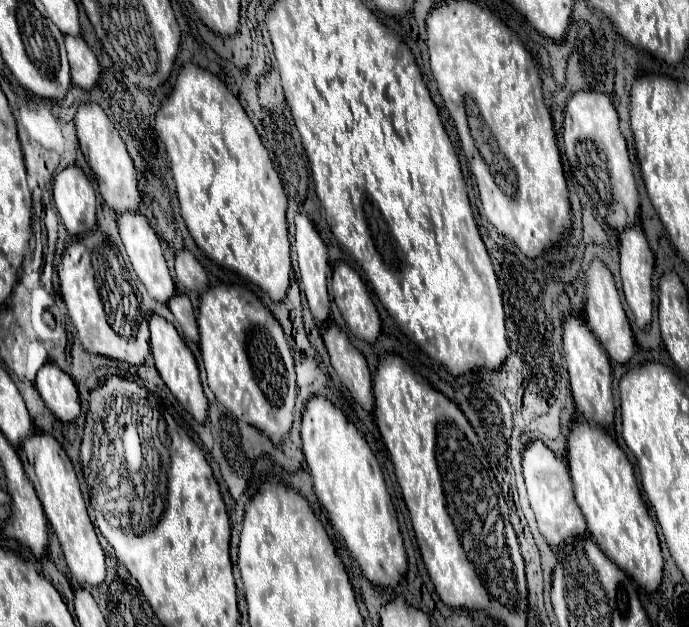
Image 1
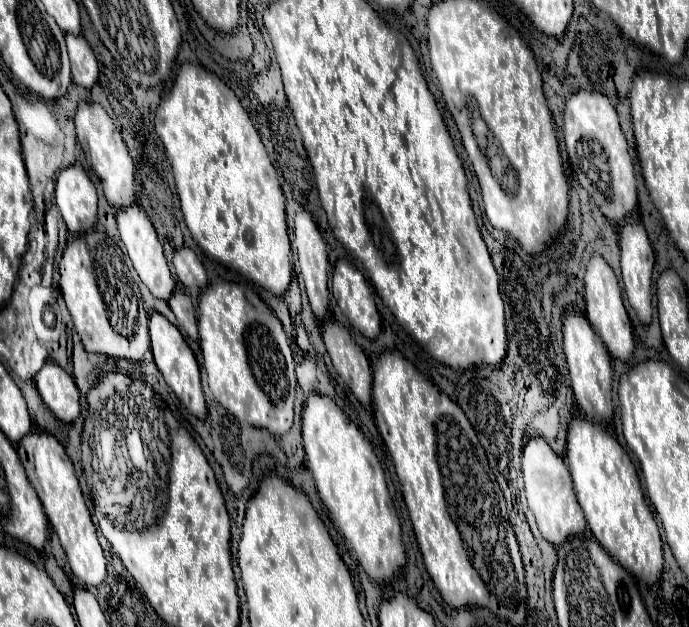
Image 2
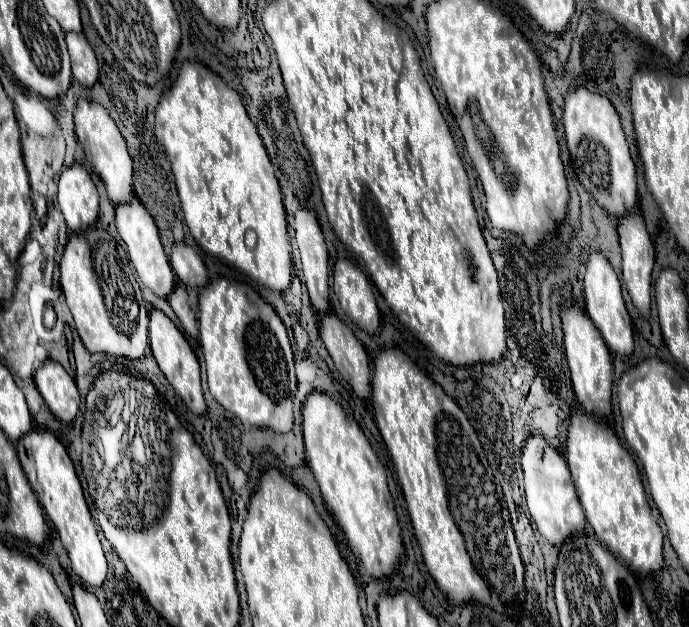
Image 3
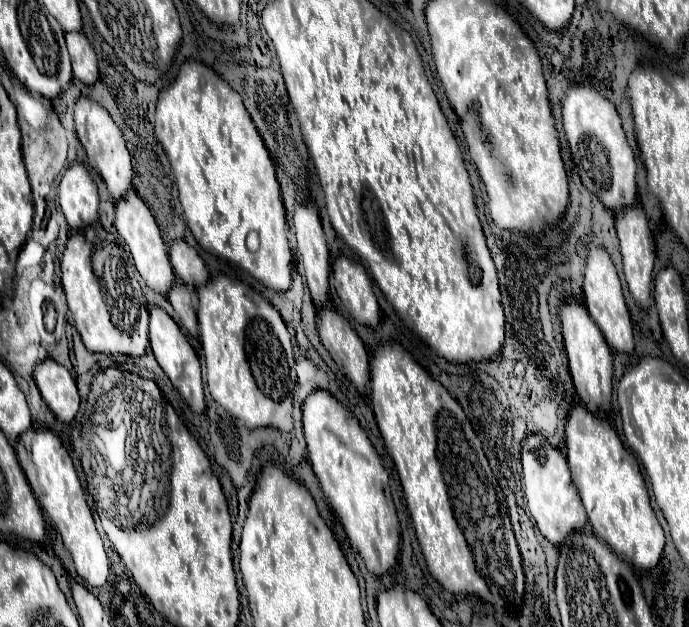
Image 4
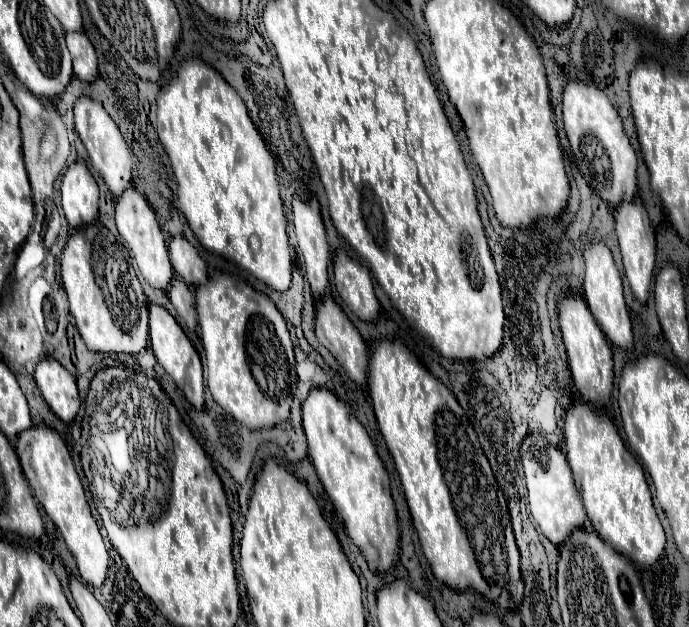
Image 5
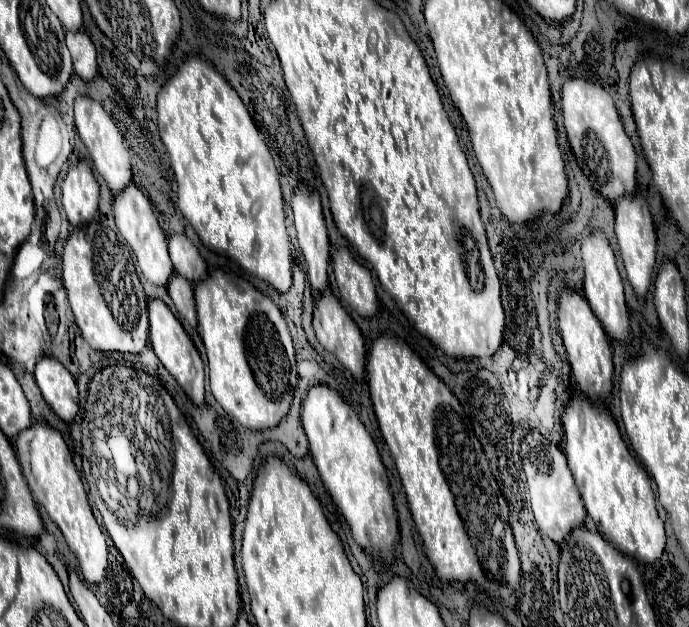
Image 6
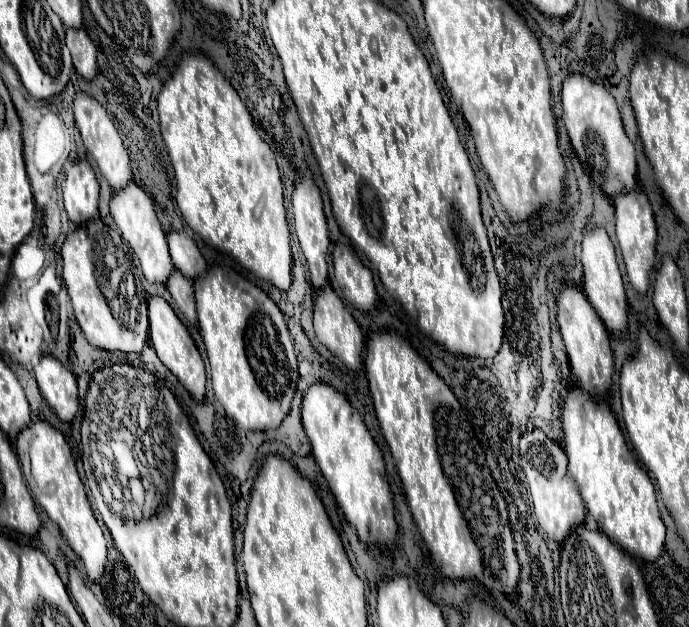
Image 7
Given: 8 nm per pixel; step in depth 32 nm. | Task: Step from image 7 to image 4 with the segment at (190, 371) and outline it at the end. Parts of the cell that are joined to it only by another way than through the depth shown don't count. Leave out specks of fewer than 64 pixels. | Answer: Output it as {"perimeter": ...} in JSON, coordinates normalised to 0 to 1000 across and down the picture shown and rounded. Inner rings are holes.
{"perimeter":[[[226,488],[218,491],[218,552],[221,552],[221,561],[224,561],[232,587],[241,593],[241,600],[247,603],[253,619],[264,628],[264,635],[270,638],[276,654],[287,657],[287,660],[296,657],[299,644],[296,644],[287,568],[284,568],[282,555],[276,552],[276,545],[270,542],[270,536],[261,530],[258,517],[235,491],[226,491]]]}

